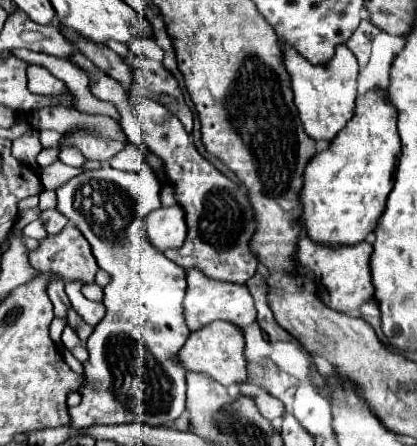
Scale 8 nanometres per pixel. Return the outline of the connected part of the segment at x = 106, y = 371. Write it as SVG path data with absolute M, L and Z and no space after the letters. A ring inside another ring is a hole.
M113 167L85 171L57 189L57 211L73 221L75 227L79 227L79 231L89 241L99 267L111 275L111 283L103 289L103 303L107 313L85 345L89 351L89 361L83 363L83 367L85 381L91 393L85 393L83 389L83 401L76 407L69 407L71 427L81 429L91 425L135 421L147 425L165 425L175 421L185 411L185 369L173 361L175 353L183 347L187 335L191 333L183 319L183 295L187 287L185 271L179 265L171 263L161 251L155 251L155 247L151 247L145 225L147 215L161 207L159 191L161 183L153 169L147 169L143 173L129 173L117 171Z

